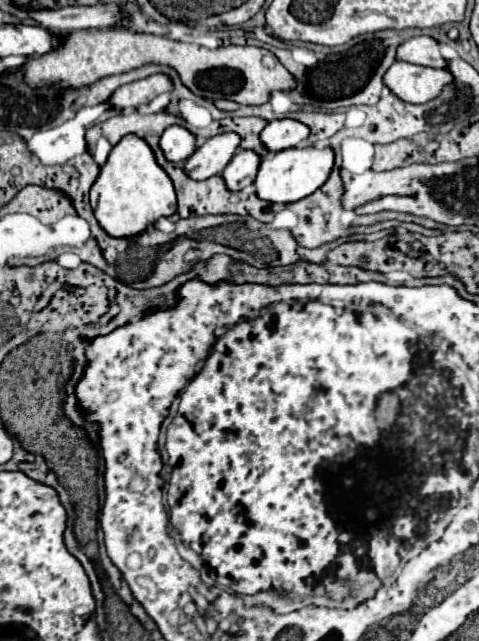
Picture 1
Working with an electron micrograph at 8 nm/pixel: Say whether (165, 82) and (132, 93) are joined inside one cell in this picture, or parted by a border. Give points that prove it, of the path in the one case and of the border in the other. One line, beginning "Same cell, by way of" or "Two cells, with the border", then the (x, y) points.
Same cell, by way of (148, 87)

